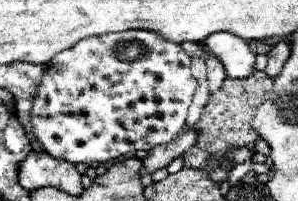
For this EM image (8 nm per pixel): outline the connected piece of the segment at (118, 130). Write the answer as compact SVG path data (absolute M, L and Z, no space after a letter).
M149 30L89 36L49 62L43 82L37 88L31 124L45 152L55 158L73 164L109 162L121 156L131 156L137 150L151 150L157 144L171 142L187 120L195 88L197 80L191 74L191 58L181 44L169 42Z

